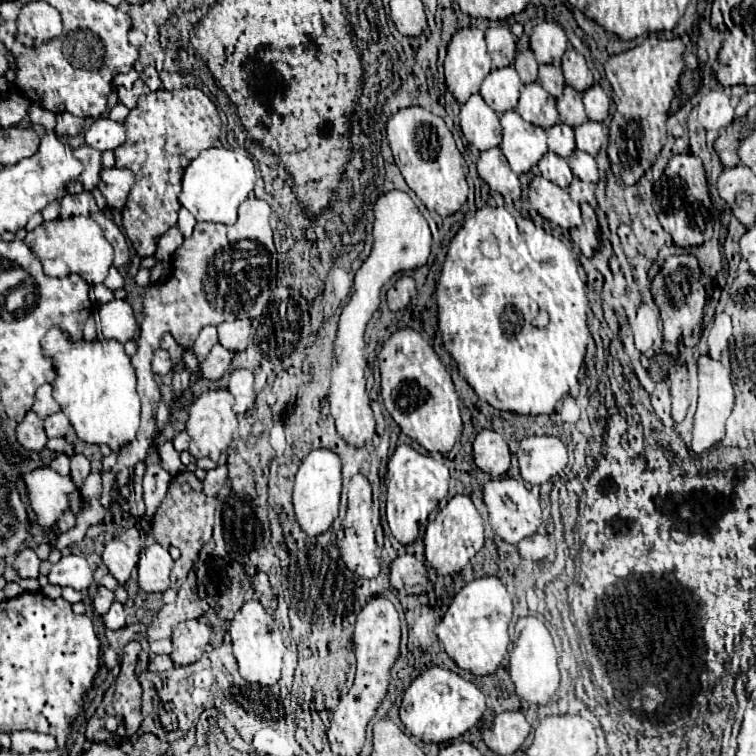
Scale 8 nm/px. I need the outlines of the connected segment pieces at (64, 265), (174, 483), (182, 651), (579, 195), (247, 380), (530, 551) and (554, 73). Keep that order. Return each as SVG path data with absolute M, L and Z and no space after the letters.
M67 217L45 221L27 233L25 245L39 257L43 271L49 277L65 277L77 273L89 285L97 285L103 283L113 263L113 247L105 239L103 229L91 217Z
M183 471L171 479L167 495L161 501L161 505L157 507L157 513L153 517L153 531L151 531L153 539L157 543L161 543L165 547L173 545L173 547L181 549L181 557L175 561L175 567L171 571L171 589L179 591L189 569L193 567L197 553L211 539L211 527L214 525L215 512L220 504L217 497L207 497L203 493L203 485L193 473Z
M197 619L183 621L173 629L173 653L175 665L189 665L201 659L211 639L211 627Z
M575 179L571 185L569 185L569 195L575 203L589 203L593 209L597 207L597 201L595 201L595 185L591 183L583 183L581 179Z
M235 369L229 377L229 391L235 397L233 411L245 413L255 405L255 387L253 387L253 373L247 369Z
M535 533L535 535L525 537L523 541L519 541L519 543L517 543L517 549L519 549L519 555L521 555L523 559L541 561L541 559L547 555L549 541L547 541L547 537Z
M541 65L539 67L539 85L549 91L553 97L561 97L563 87L565 87L565 79L563 79L563 71L561 67L555 65Z

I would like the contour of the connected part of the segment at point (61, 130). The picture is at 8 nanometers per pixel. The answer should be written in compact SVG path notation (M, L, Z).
M59 113L59 115L57 115L55 133L57 133L59 137L63 137L63 135L73 137L73 135L77 135L77 133L81 133L81 131L83 131L83 119L81 119L81 117L75 117L75 115L71 115L71 113Z

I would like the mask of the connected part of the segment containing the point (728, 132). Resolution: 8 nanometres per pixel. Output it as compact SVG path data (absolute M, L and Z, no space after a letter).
M739 125L738 128L729 127L729 129L723 129L721 135L717 137L717 141L715 141L715 151L717 151L717 155L719 155L719 159L721 159L721 163L723 163L725 167L735 167L735 165L741 163L739 157L737 157L737 149L745 137L739 135L739 133L743 134L746 132L746 127L744 126L743 128L742 125L740 131Z

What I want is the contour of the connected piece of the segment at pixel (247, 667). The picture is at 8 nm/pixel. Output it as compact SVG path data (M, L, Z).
M257 599L243 603L243 607L235 613L235 617L229 621L229 635L233 641L233 655L239 663L241 677L249 683L275 685L279 681L283 663L283 639L273 617L267 615Z

